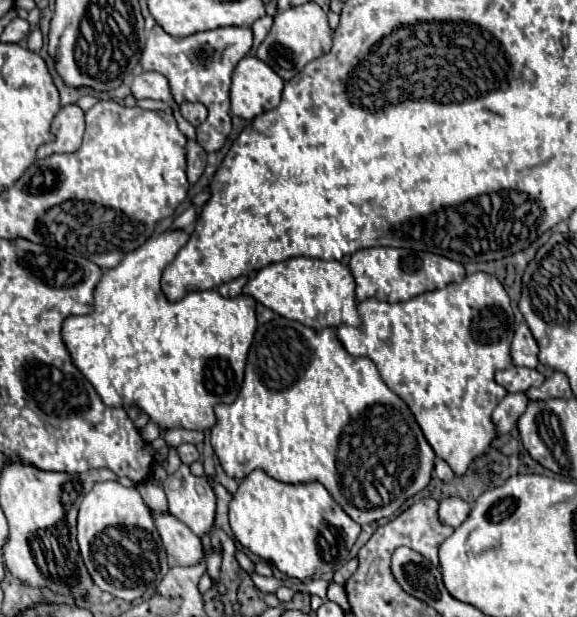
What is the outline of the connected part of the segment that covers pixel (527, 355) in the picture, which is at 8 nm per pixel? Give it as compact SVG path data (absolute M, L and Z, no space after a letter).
M519 323L519 327L515 329L515 337L511 343L511 357L513 357L513 365L523 365L523 367L537 367L539 359L539 347L537 341L533 337L533 333L529 331L529 327L525 323Z

